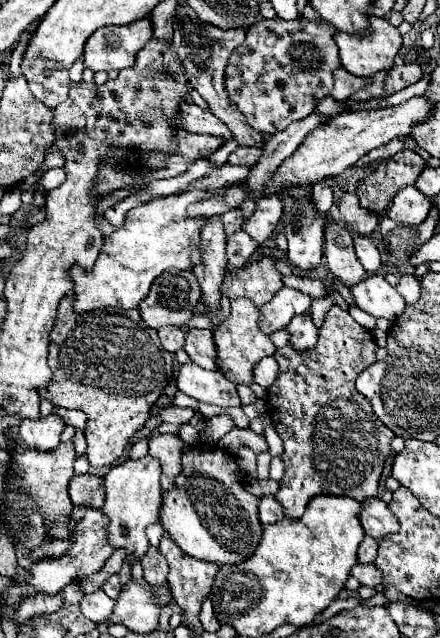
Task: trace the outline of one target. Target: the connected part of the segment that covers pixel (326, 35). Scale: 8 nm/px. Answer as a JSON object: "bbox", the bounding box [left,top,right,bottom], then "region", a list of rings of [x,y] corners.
{"bbox":[225,16,341,134],"region":[[[303,16],[295,20],[261,20],[253,24],[251,30],[247,30],[245,42],[235,48],[225,68],[225,88],[229,98],[237,104],[237,108],[245,114],[247,122],[255,130],[259,130],[261,134],[275,134],[287,128],[291,122],[315,112],[321,98],[331,92],[333,72],[341,68],[337,44],[333,40],[335,32],[337,30],[333,30],[327,20],[307,20]]]}

